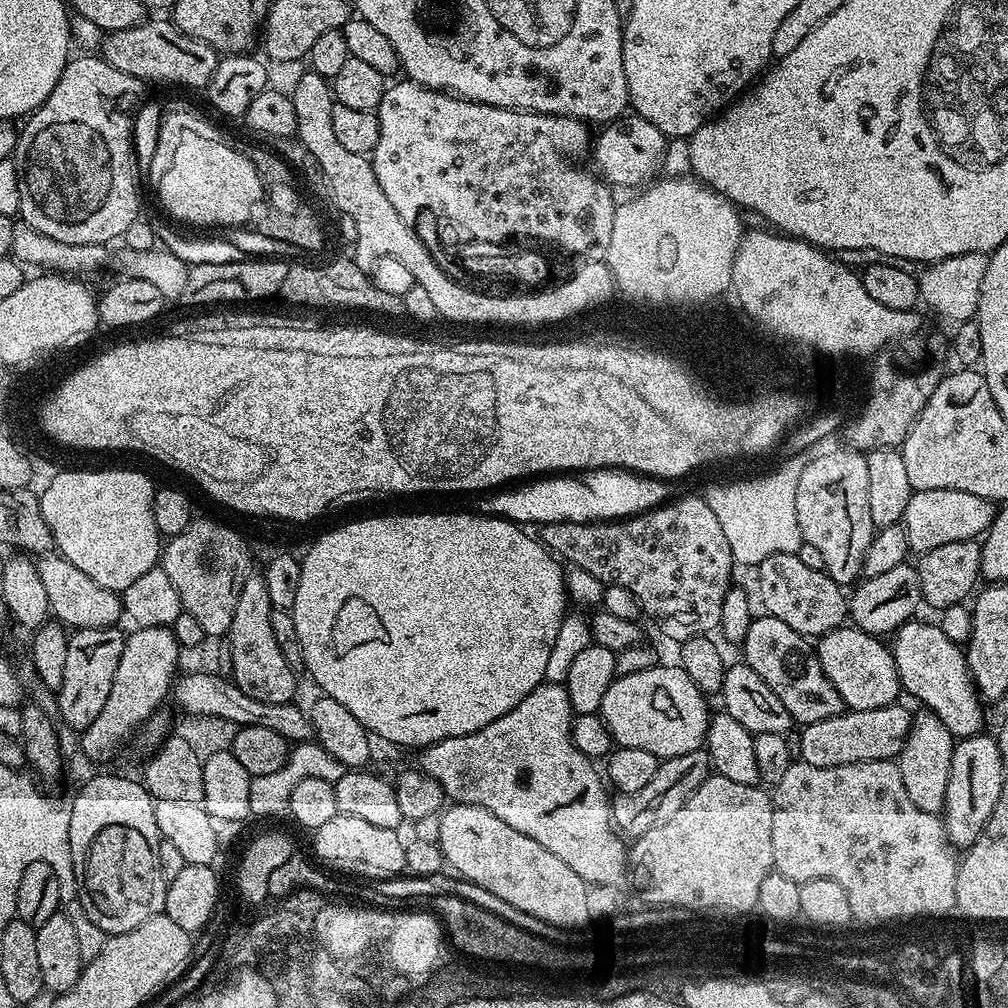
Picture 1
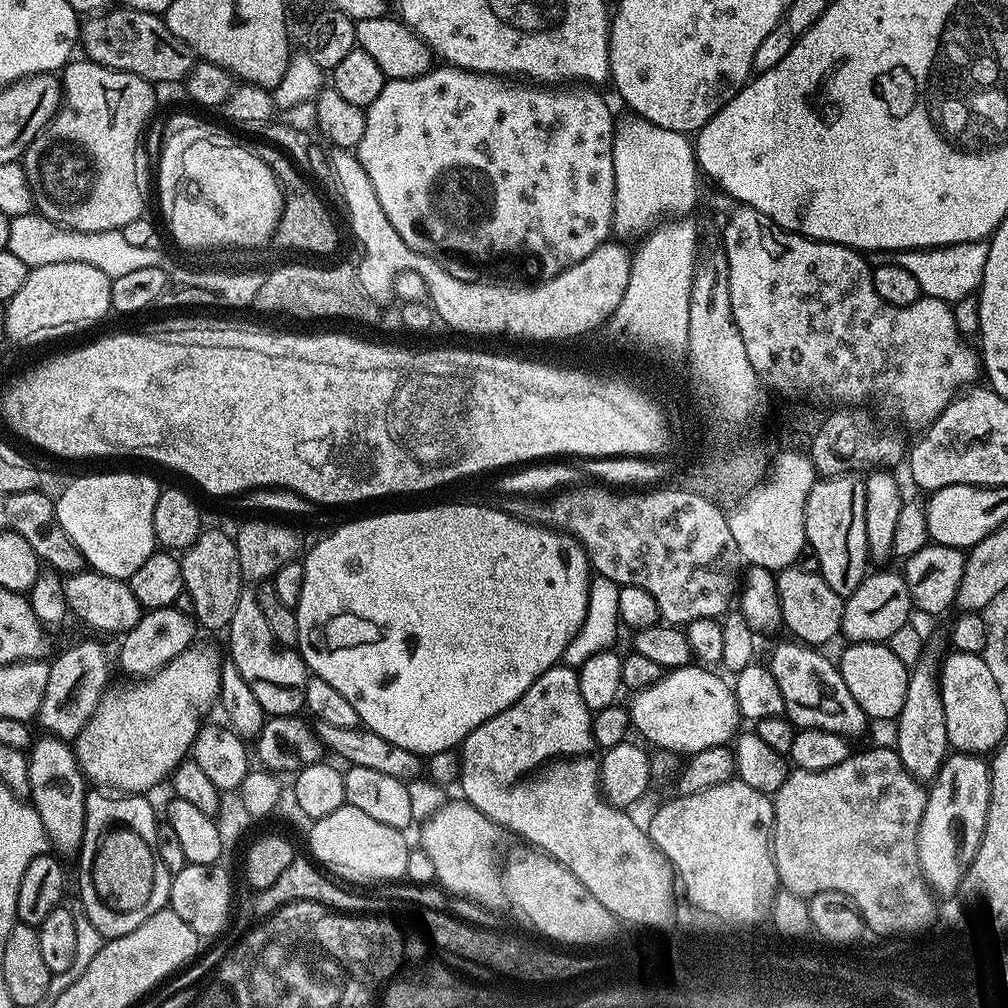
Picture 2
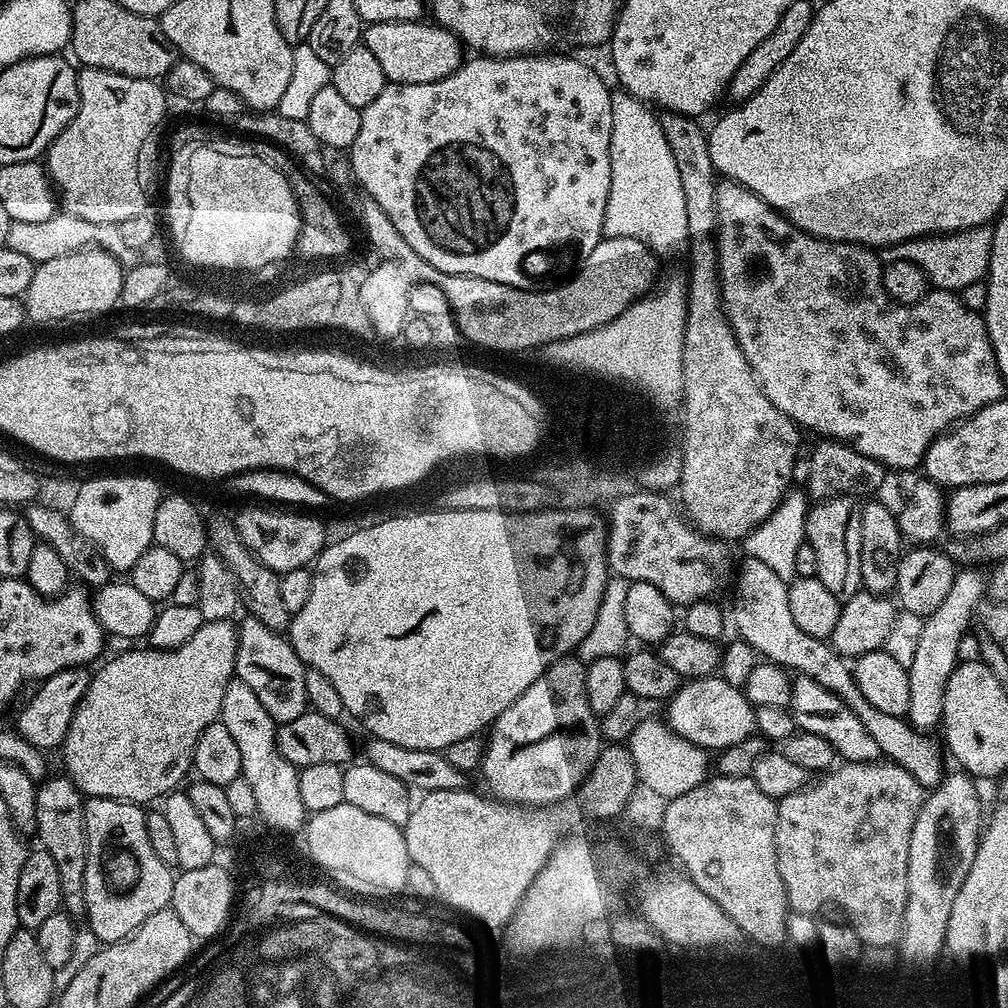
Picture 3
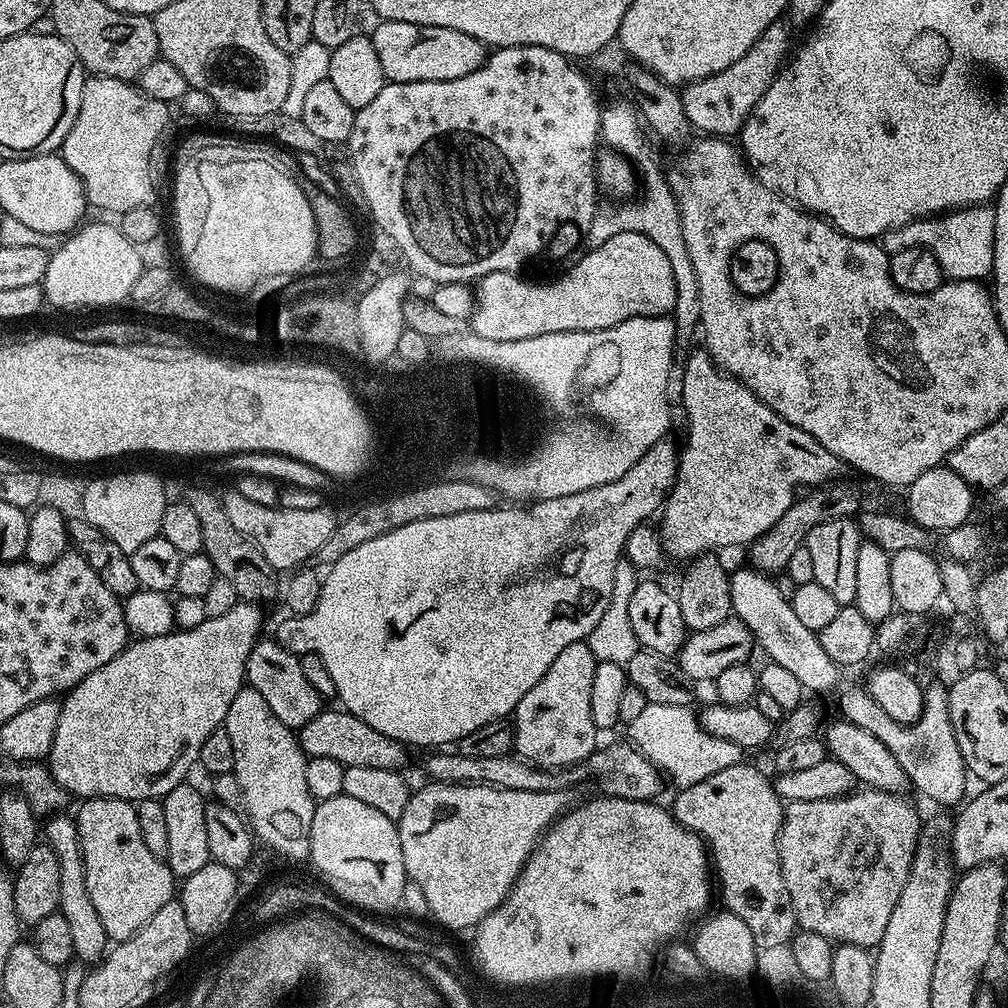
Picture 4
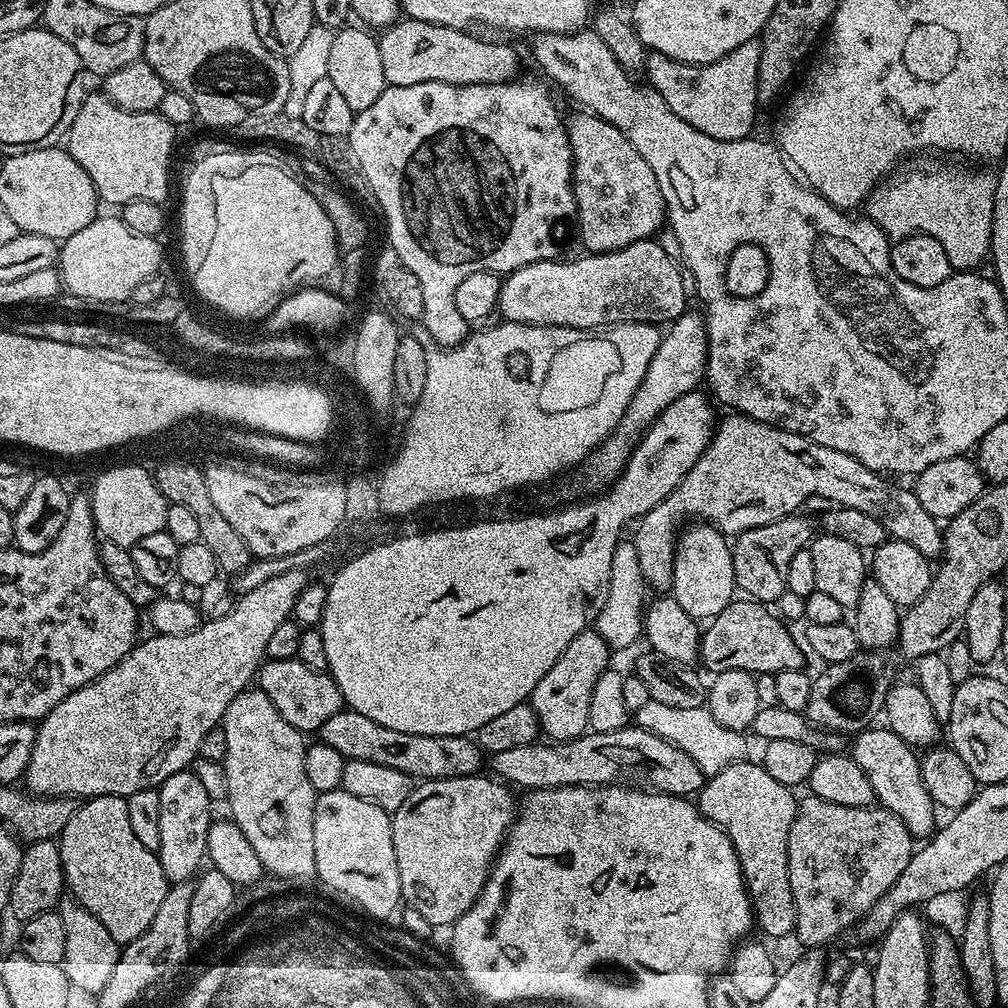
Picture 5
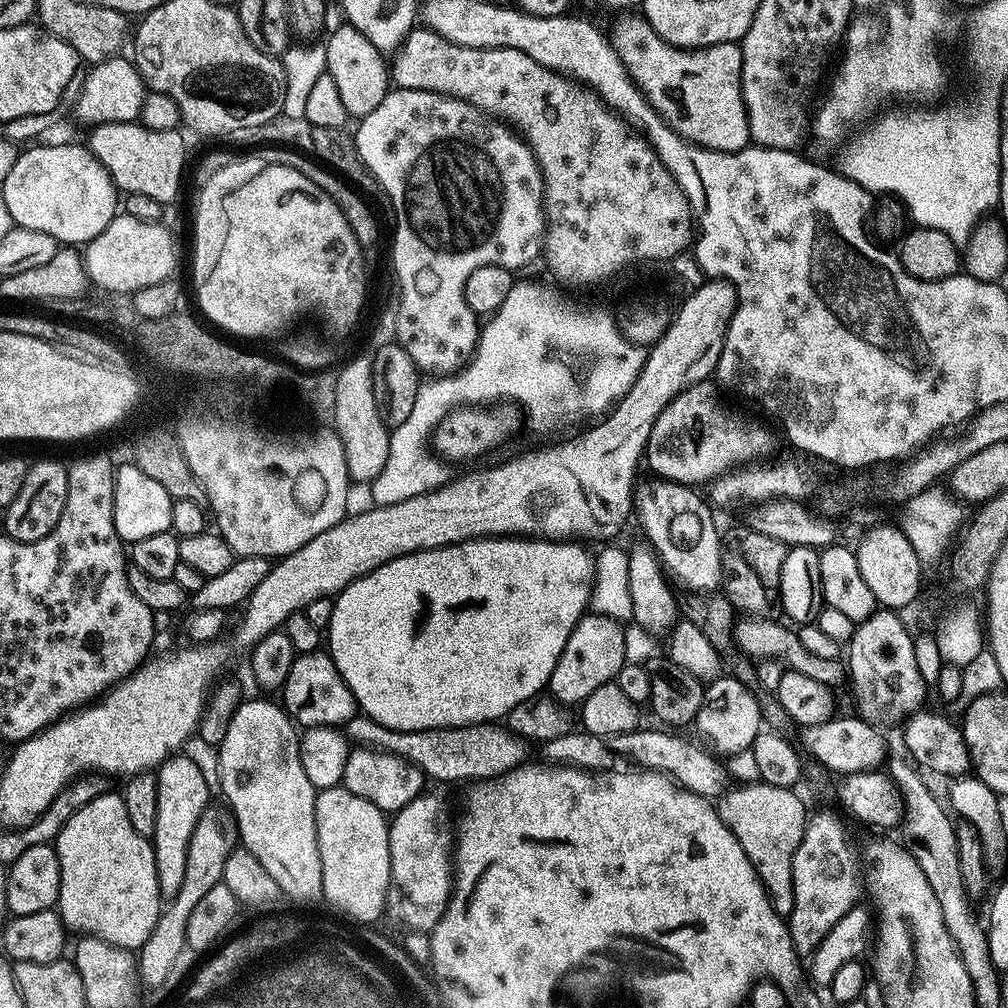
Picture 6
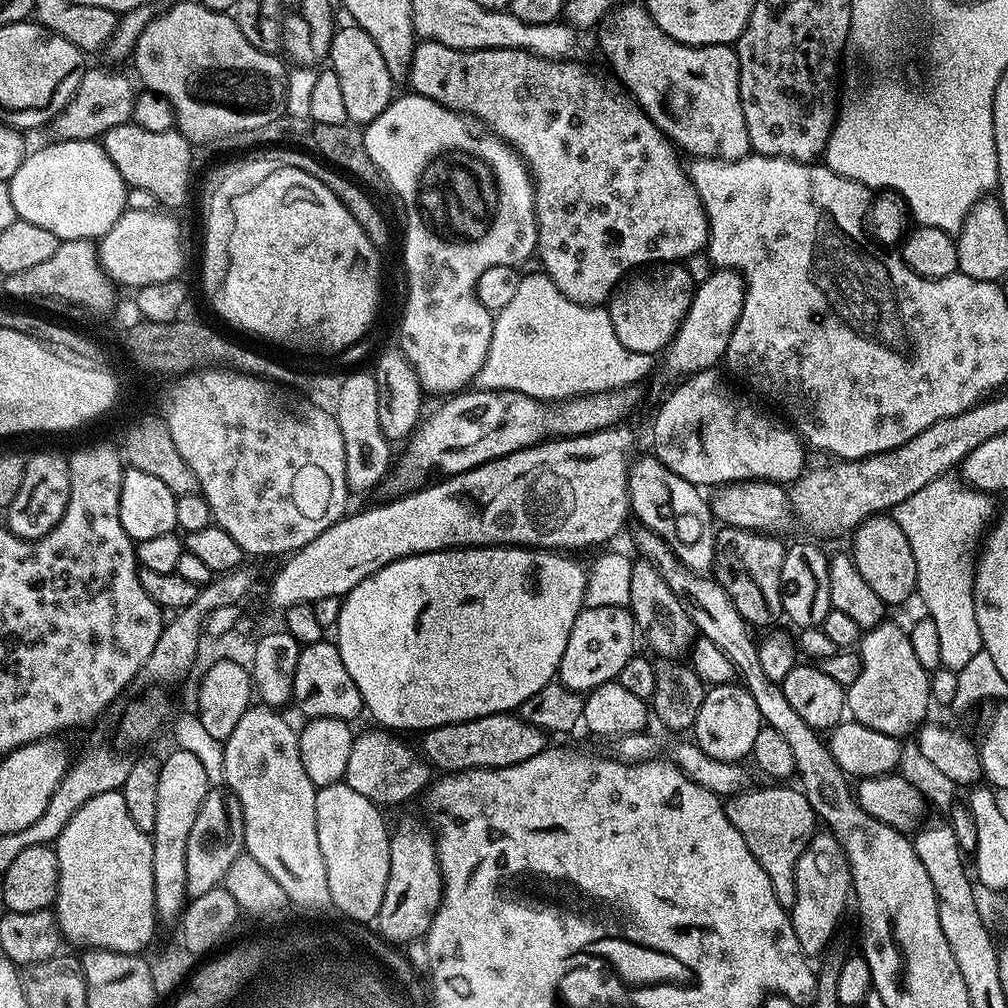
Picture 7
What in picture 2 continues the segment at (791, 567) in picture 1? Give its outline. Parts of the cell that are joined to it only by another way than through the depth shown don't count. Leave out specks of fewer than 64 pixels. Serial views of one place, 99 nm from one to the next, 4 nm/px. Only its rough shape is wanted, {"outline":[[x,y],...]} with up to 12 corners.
{"outline":[[777,571],[783,627],[799,643],[841,635],[845,597],[819,572]]}

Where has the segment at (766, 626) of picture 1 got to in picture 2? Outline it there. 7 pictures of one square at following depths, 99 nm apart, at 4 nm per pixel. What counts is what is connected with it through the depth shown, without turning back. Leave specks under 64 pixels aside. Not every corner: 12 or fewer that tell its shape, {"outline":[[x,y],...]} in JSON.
{"outline":[[780,644],[766,666],[797,729],[853,738],[870,717],[835,663]]}

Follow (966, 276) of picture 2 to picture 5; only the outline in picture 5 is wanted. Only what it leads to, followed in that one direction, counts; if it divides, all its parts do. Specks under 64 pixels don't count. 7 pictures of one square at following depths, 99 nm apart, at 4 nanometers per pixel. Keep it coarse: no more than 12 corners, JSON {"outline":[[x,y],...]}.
{"outline":[[920,164],[881,180],[867,219],[938,238],[954,270],[992,247],[996,176]]}

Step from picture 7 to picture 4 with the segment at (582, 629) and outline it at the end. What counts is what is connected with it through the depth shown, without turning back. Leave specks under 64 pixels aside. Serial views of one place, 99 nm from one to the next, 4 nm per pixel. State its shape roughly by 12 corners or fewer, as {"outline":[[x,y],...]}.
{"outline":[[583,640],[550,662],[511,717],[515,755],[587,761],[597,663]]}

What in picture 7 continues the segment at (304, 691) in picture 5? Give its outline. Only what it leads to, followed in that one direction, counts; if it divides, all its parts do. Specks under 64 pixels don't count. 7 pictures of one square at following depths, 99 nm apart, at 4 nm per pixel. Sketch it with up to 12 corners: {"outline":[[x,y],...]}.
{"outline":[[325,638],[299,649],[291,703],[352,722],[362,694]]}

